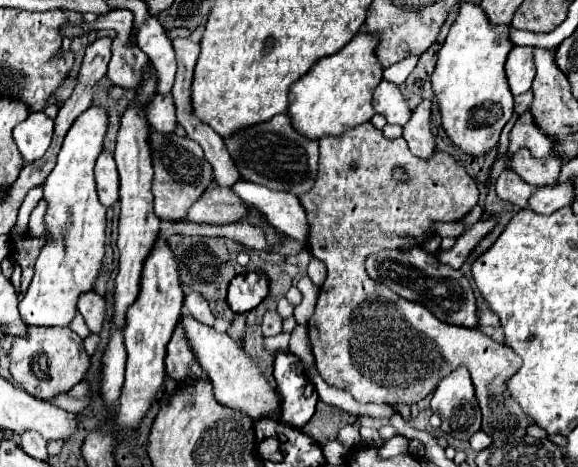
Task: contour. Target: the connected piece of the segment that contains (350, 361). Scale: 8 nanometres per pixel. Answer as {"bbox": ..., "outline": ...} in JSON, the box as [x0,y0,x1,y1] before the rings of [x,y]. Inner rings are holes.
{"bbox":[298,123,534,439],"outline":[[[362,123],[354,129],[348,129],[346,133],[334,137],[334,135],[324,135],[320,137],[320,167],[318,167],[318,177],[312,185],[310,191],[302,193],[298,199],[306,211],[306,217],[308,217],[308,225],[310,225],[310,237],[306,241],[306,247],[308,251],[320,259],[326,269],[328,269],[328,277],[324,281],[324,285],[320,287],[320,295],[318,295],[318,301],[316,301],[316,309],[314,309],[314,315],[310,317],[308,321],[308,335],[310,335],[310,343],[312,343],[312,351],[314,351],[314,357],[316,357],[316,367],[320,371],[320,377],[328,383],[328,385],[334,385],[334,387],[340,387],[344,391],[350,391],[352,397],[360,403],[408,403],[408,405],[414,405],[418,401],[422,401],[428,393],[434,391],[434,387],[438,385],[438,381],[448,375],[452,371],[452,367],[458,367],[458,365],[464,365],[468,367],[470,375],[472,375],[472,383],[474,383],[474,389],[476,389],[476,397],[478,397],[478,403],[480,403],[480,409],[482,409],[482,431],[486,431],[486,435],[490,435],[492,439],[502,439],[502,433],[510,433],[514,437],[526,437],[526,429],[530,425],[534,425],[534,419],[530,415],[526,415],[522,411],[522,407],[512,399],[512,395],[506,391],[506,381],[522,367],[522,359],[508,347],[508,345],[502,345],[502,343],[496,343],[492,341],[488,335],[484,335],[482,331],[478,329],[466,329],[466,327],[454,327],[454,325],[446,325],[442,321],[438,321],[426,307],[422,307],[420,303],[414,303],[414,301],[408,301],[404,297],[400,297],[398,293],[390,291],[384,283],[378,283],[378,281],[372,281],[366,273],[366,267],[364,267],[364,261],[374,255],[374,251],[382,251],[382,249],[398,249],[398,251],[408,251],[412,247],[420,247],[424,241],[428,241],[432,235],[434,235],[434,223],[436,221],[460,221],[464,219],[470,209],[478,203],[478,187],[476,187],[476,181],[468,175],[468,171],[458,165],[448,153],[444,151],[438,151],[432,159],[418,159],[414,155],[410,155],[408,147],[406,147],[406,141],[400,137],[400,139],[386,139],[382,135],[382,131],[374,129],[372,123]],[[394,167],[402,167],[406,171],[406,179],[404,181],[398,181],[392,177],[394,173]]]}

